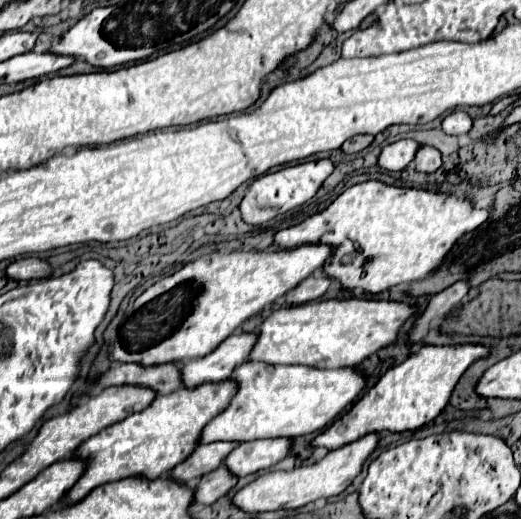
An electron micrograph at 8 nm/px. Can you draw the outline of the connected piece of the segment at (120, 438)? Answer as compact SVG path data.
M234 379L206 383L206 387L194 387L194 391L178 389L170 395L158 395L144 411L106 427L90 441L82 443L82 447L76 451L76 455L88 459L88 467L78 485L68 491L68 501L80 501L94 487L118 481L122 477L144 475L146 479L156 479L168 475L178 463L192 455L192 451L198 447L198 435L202 435L202 427L206 427L206 423L210 423L218 411L226 409L230 395L234 395Z

